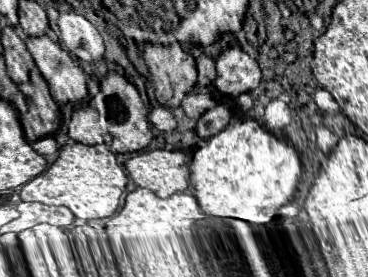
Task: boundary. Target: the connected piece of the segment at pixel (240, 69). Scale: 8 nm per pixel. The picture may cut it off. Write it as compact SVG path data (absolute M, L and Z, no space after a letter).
M240 47L226 49L216 59L216 71L218 71L218 77L214 81L216 89L232 97L256 89L262 79L256 59L246 55Z

